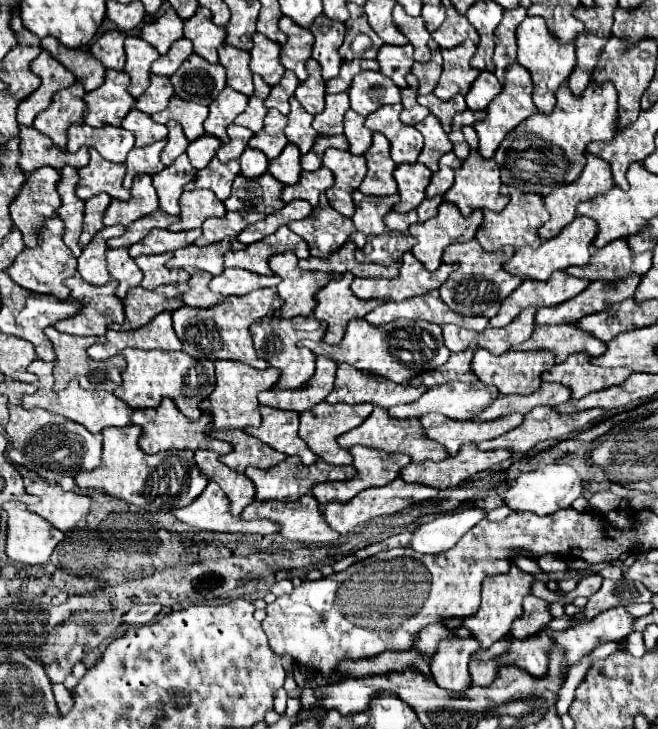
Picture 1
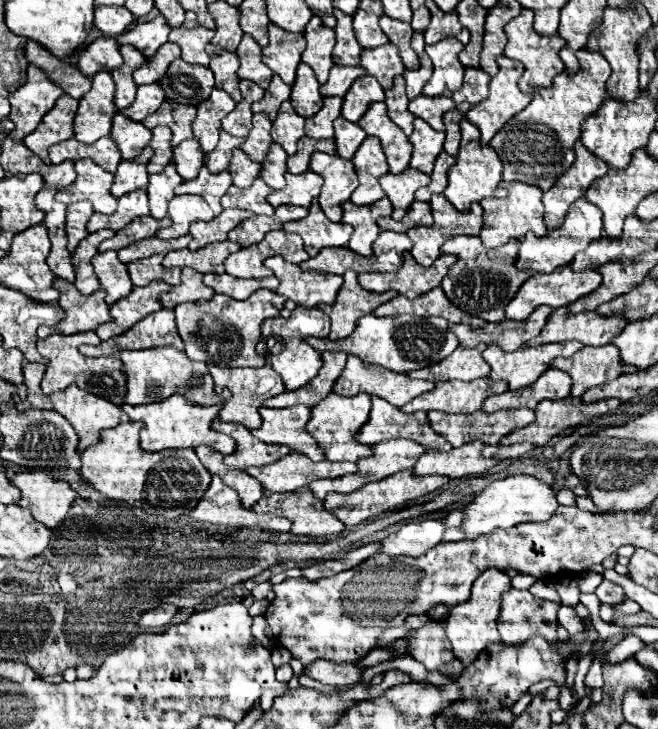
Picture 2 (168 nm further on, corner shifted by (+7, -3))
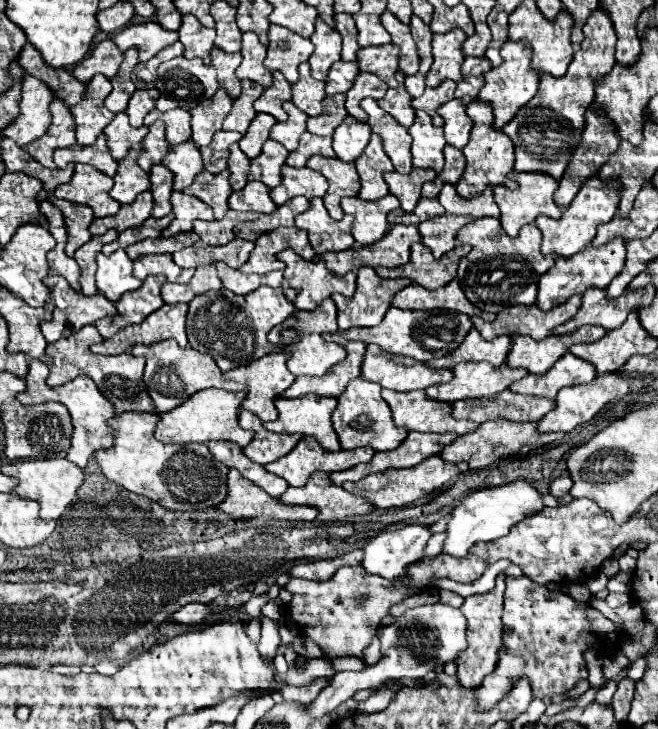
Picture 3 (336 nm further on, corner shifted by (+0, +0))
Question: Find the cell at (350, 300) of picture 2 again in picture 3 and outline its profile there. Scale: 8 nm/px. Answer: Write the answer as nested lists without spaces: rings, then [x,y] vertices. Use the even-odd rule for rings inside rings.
[[[360,267],[354,297],[346,299],[344,295],[338,295],[338,293],[332,295],[332,299],[338,307],[338,327],[342,331],[346,331],[352,327],[374,327],[374,325],[378,325],[384,319],[386,311],[392,307],[394,295],[410,283],[412,281],[408,281],[408,279],[380,279],[372,267]]]

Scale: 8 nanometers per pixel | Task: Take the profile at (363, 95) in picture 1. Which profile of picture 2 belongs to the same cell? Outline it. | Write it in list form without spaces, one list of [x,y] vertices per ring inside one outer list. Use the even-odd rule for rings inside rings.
[[[361,76],[351,84],[347,94],[343,96],[341,114],[349,122],[359,122],[363,118],[363,114],[369,110],[369,106],[373,102],[381,102],[381,100],[385,100],[385,92],[383,92],[381,84],[377,84],[377,80],[373,80],[373,76]]]

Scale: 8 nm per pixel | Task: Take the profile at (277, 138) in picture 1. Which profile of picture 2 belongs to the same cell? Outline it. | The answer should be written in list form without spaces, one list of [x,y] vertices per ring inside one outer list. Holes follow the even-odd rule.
[[[255,114],[253,116],[253,128],[251,128],[245,144],[241,144],[241,150],[249,158],[253,158],[257,162],[265,162],[271,144],[273,144],[273,138],[271,138],[271,120],[269,120],[269,116]]]

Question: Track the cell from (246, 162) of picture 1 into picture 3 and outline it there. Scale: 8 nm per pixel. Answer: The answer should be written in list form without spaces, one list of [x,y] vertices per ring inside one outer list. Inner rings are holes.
[[[230,145],[230,159],[228,159],[228,171],[230,171],[230,187],[234,191],[244,189],[246,185],[246,175],[248,175],[248,165],[250,159],[240,151],[238,145]]]

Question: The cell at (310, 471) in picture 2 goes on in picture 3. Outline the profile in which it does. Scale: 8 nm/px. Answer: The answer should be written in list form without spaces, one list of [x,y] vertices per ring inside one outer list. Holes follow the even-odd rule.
[[[302,437],[300,443],[282,459],[264,465],[270,473],[288,481],[290,487],[302,487],[316,471],[346,471],[358,463],[368,463],[376,451],[360,447],[352,451],[326,451],[314,437]]]

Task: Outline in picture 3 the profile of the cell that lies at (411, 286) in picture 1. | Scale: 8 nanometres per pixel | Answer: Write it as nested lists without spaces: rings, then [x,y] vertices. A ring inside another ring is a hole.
[[[424,243],[412,245],[412,255],[408,265],[402,267],[378,267],[376,273],[384,279],[396,279],[396,277],[408,277],[410,281],[426,287],[426,289],[436,289],[444,287],[456,277],[458,261],[450,259],[434,259],[432,251]]]

